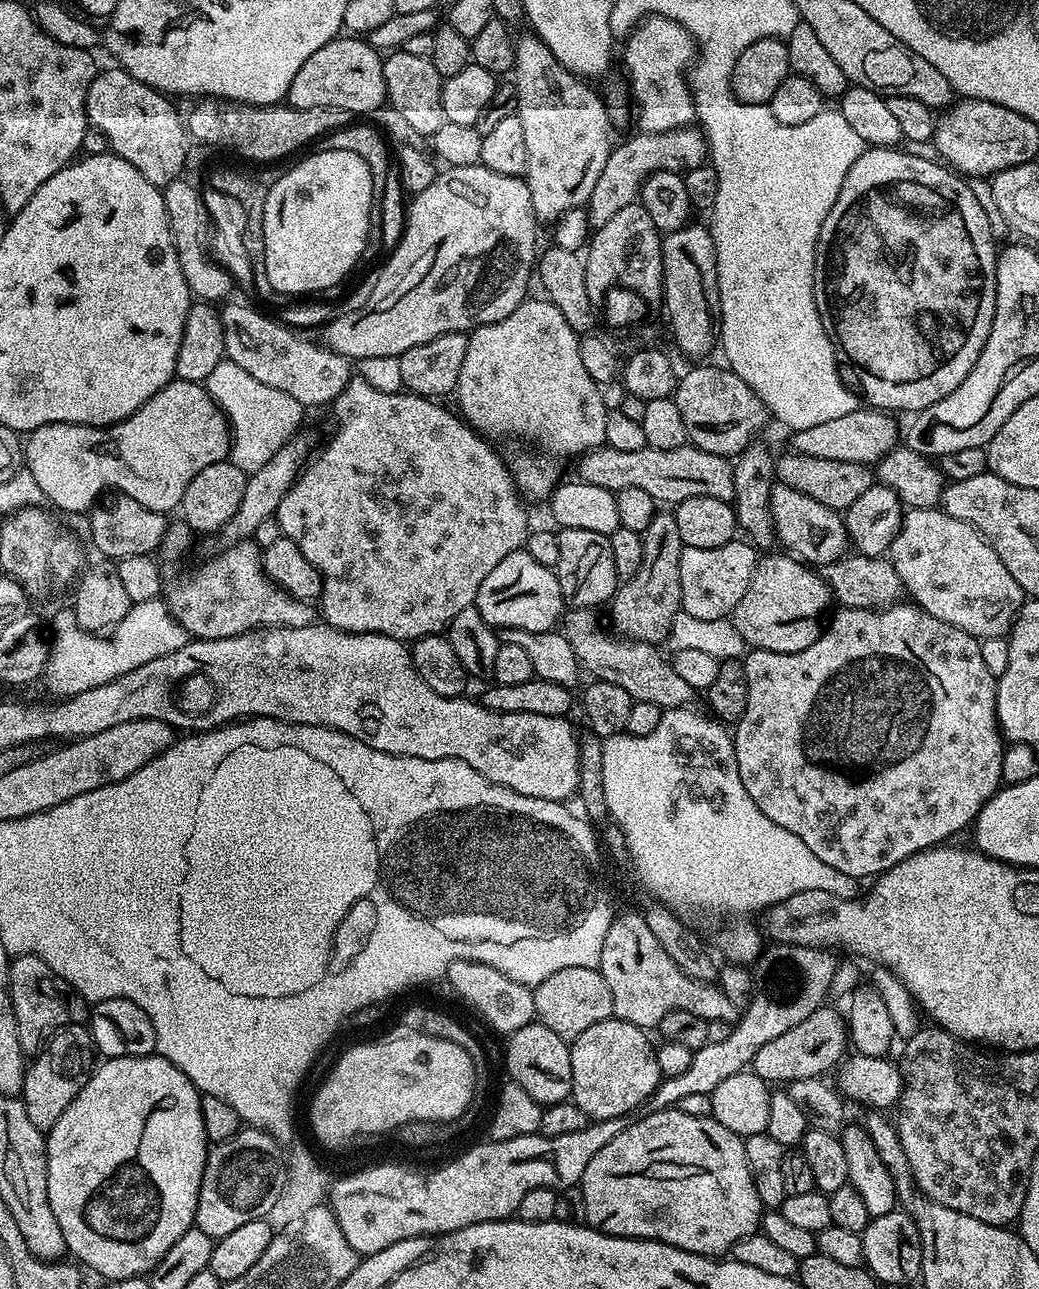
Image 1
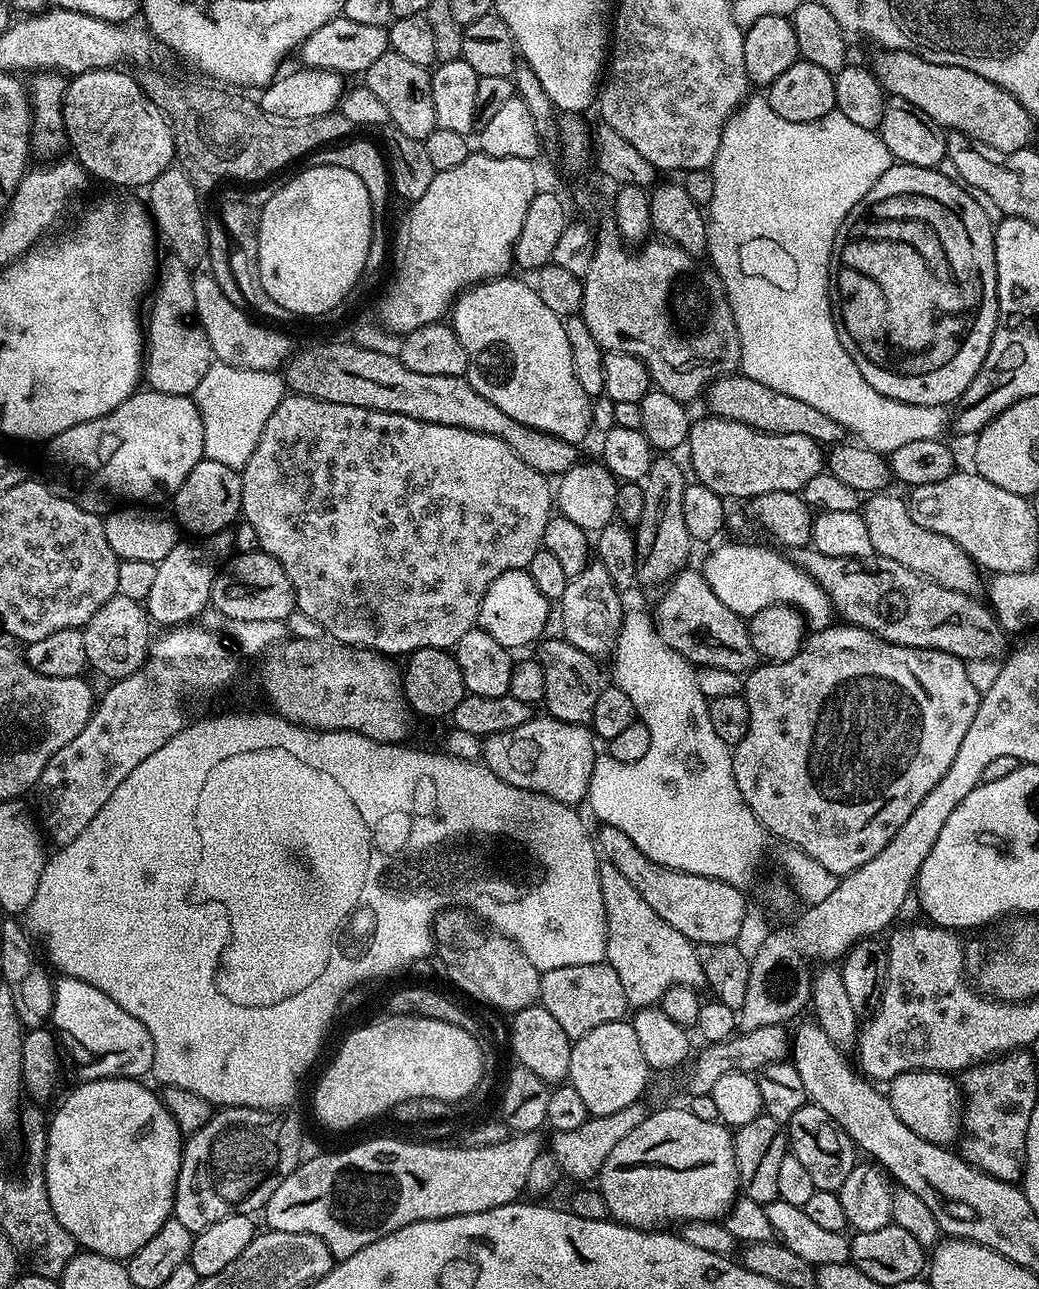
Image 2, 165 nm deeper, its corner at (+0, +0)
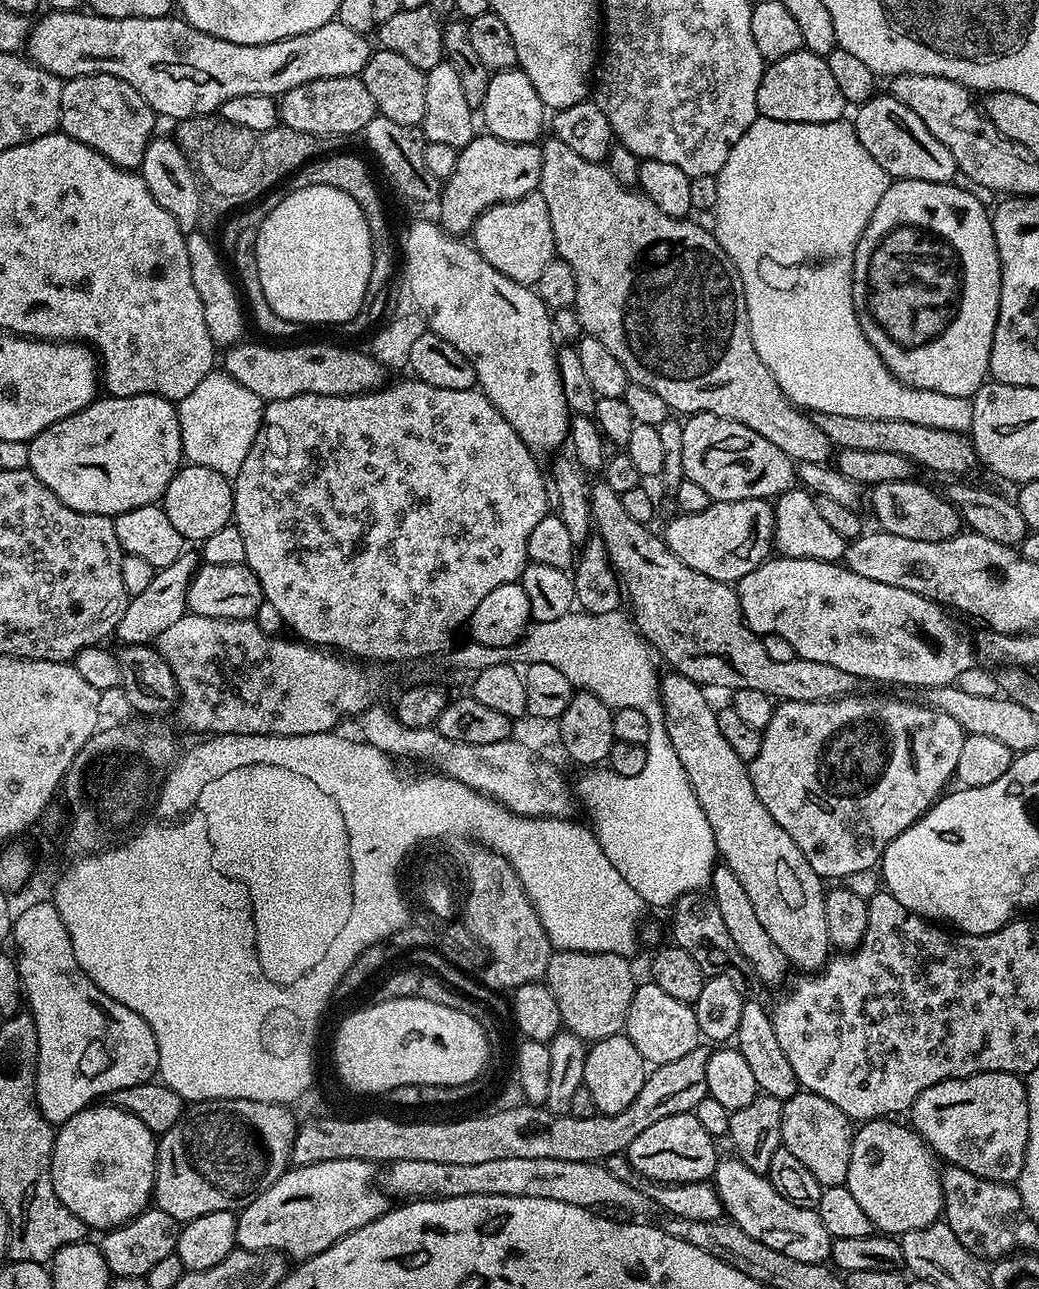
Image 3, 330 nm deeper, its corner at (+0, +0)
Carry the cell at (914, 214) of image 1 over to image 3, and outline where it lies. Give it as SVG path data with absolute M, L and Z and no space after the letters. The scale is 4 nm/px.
M893 179L889 183L886 194L882 194L882 202L870 214L870 222L866 222L866 230L856 243L854 250L854 270L852 271L852 297L856 307L856 317L862 326L862 334L874 346L874 350L882 358L882 362L906 386L918 390L934 390L938 394L950 394L954 398L971 398L989 379L990 350L994 342L996 319L1000 309L1000 255L992 229L992 217L989 209L975 196L975 191L967 192L959 188L959 183L939 184L938 182L922 182L921 180Z

